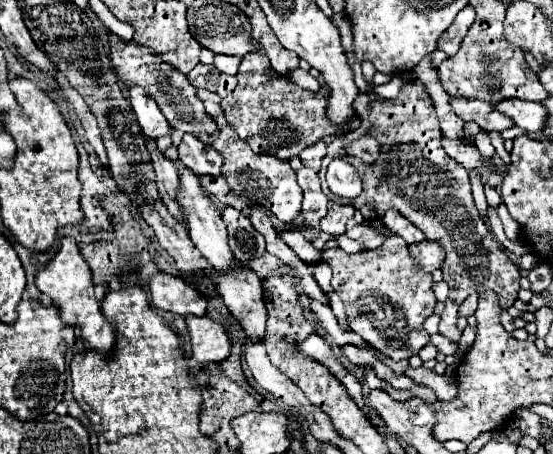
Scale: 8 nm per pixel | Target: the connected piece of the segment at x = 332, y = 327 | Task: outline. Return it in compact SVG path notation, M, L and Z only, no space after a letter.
M312 301L310 307L314 319L322 324L323 328L333 337L337 345L343 346L344 344L349 343L356 346L363 346L363 338L357 333L352 330L344 332L340 329L335 316L328 305L324 305L319 301Z

